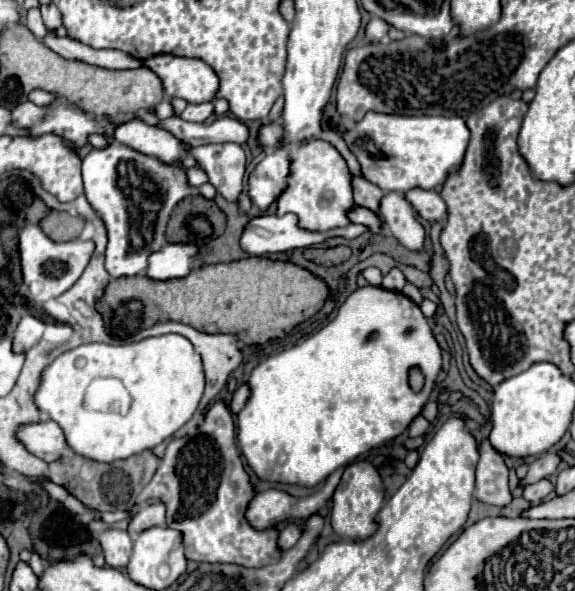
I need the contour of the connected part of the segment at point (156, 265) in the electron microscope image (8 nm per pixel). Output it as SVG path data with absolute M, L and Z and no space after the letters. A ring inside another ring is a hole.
M180 243L180 245L166 245L164 251L152 253L148 259L148 277L152 279L174 279L184 277L190 271L192 259L200 253L200 247L194 243Z

